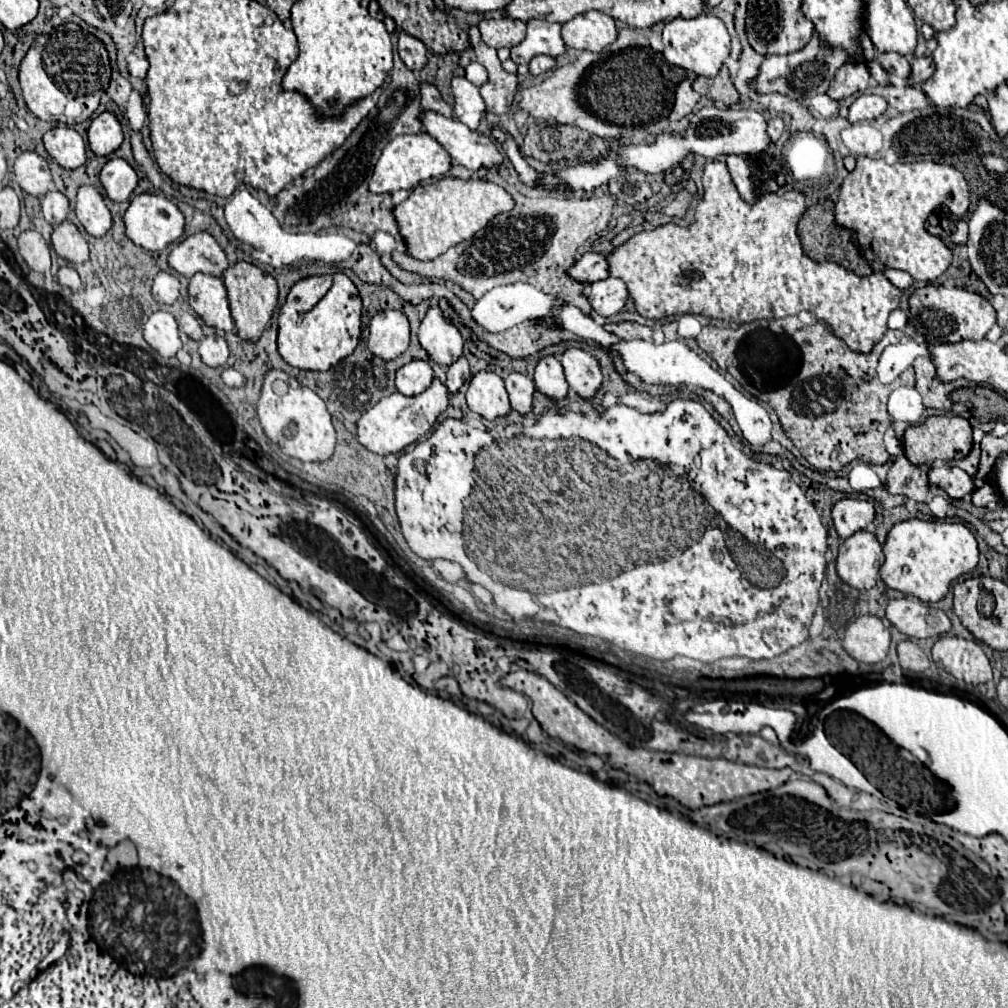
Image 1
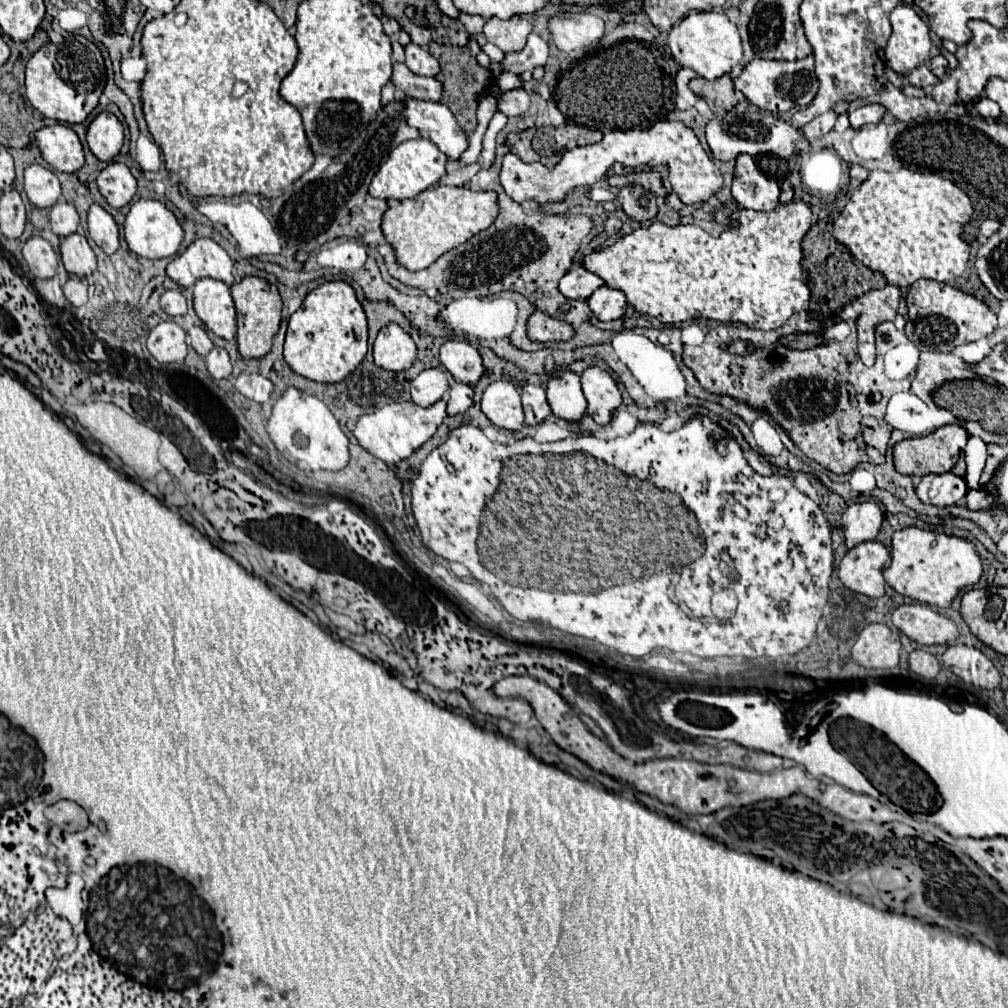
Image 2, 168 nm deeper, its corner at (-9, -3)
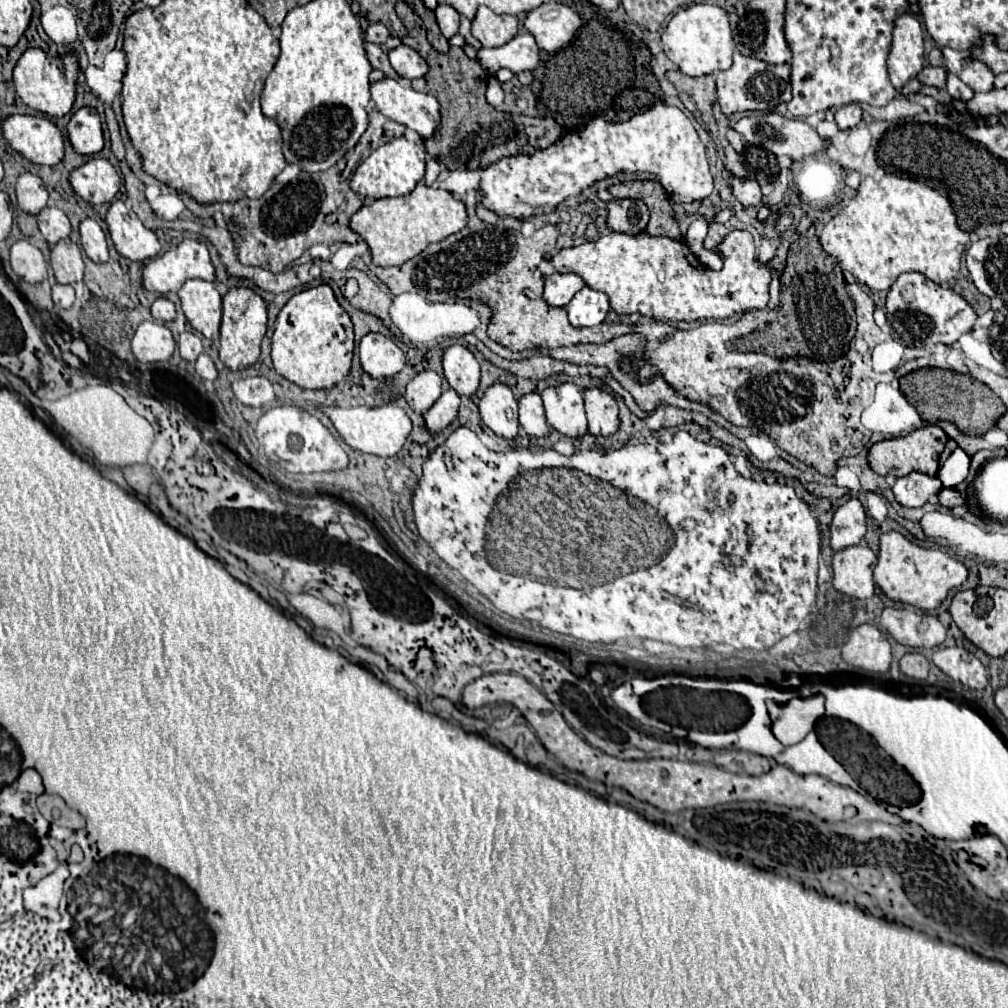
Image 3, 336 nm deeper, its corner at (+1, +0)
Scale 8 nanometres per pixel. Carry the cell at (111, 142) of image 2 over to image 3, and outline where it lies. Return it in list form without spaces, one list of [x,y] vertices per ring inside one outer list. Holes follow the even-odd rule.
[[[80,108],[68,122],[68,138],[78,154],[98,154],[104,146],[100,116],[94,108]]]

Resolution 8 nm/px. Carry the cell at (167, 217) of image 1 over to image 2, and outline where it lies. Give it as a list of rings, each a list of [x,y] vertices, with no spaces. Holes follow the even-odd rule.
[[[140,199],[130,207],[130,213],[126,215],[124,223],[124,237],[132,253],[138,257],[146,259],[162,259],[162,257],[172,257],[176,255],[182,239],[184,239],[184,229],[176,215],[156,199]]]

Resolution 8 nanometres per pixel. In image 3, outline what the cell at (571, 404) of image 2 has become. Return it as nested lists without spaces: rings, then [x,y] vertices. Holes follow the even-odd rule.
[[[566,382],[556,388],[546,388],[542,392],[542,400],[548,424],[556,432],[568,438],[580,438],[588,432],[584,400],[572,382]]]

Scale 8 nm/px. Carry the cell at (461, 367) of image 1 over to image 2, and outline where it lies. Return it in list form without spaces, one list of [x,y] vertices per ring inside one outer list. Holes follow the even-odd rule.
[[[454,383],[450,389],[450,399],[448,399],[448,415],[456,415],[456,413],[464,413],[470,405],[472,405],[472,397],[474,397],[474,387],[468,383]]]

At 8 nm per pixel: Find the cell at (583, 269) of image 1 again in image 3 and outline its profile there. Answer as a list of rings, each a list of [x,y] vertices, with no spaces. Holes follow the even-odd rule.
[[[552,274],[544,278],[544,302],[552,308],[564,308],[578,290],[584,288],[584,282],[576,274]]]

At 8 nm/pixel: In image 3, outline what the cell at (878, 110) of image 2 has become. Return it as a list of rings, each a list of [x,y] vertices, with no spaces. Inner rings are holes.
[[[848,104],[836,110],[836,124],[840,130],[854,128],[862,120],[862,110],[858,104]]]

